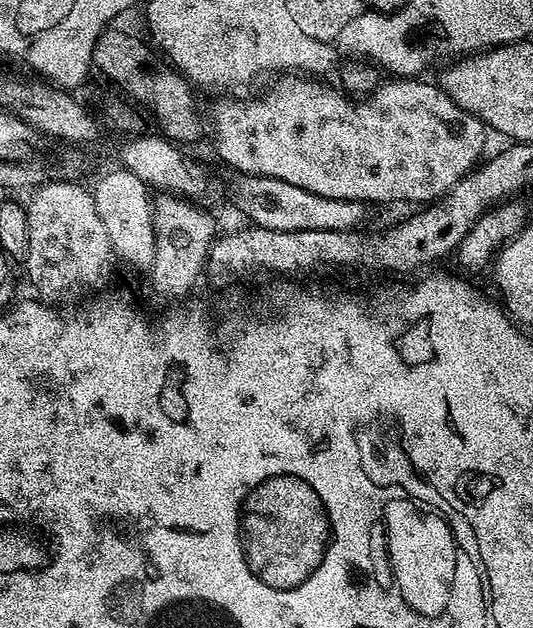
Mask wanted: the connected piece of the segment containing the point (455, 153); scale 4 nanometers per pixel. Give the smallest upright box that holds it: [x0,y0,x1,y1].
[209,73,488,205]

